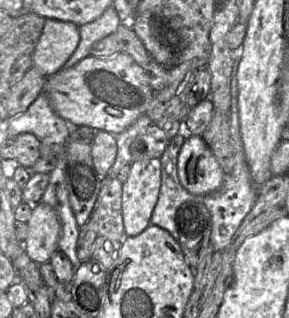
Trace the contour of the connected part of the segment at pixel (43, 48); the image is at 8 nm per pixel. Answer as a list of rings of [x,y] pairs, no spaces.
[[[47,18],[40,39],[32,53],[33,67],[38,68],[45,77],[62,69],[76,50],[80,41],[79,26],[73,22]]]

